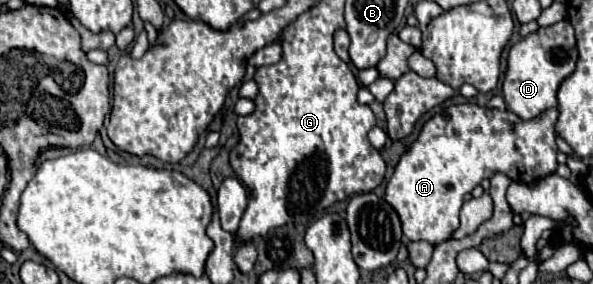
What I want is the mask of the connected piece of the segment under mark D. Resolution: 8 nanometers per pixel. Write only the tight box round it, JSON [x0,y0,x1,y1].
[503,20,577,120]

